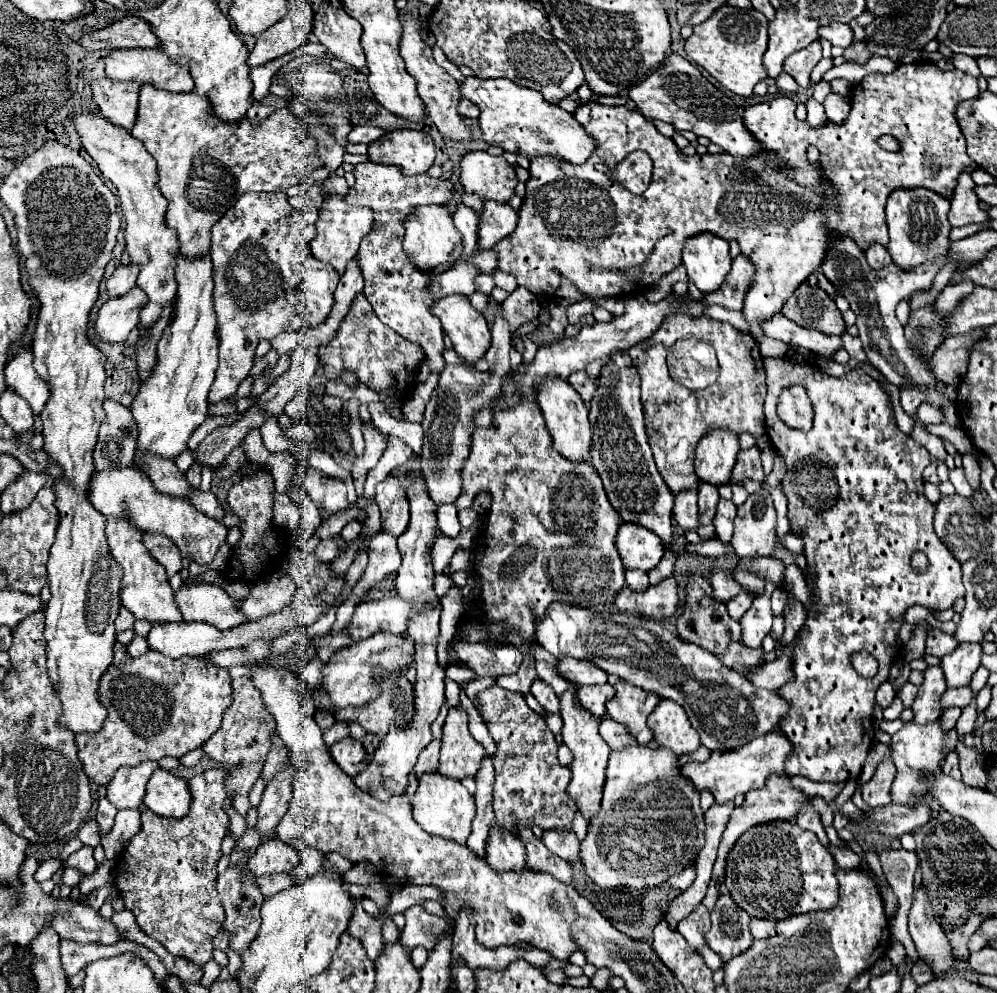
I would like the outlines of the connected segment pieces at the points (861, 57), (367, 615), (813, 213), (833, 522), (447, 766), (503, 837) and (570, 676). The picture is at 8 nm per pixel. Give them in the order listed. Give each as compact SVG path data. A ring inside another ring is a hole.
M850 20L850 28L852 28L856 40L852 40L852 48L844 50L844 60L848 64L866 64L870 58L870 52L864 44L864 28L856 20Z
M400 598L360 602L354 610L352 620L348 622L344 630L354 642L368 638L376 632L404 634L408 628L406 622L410 618L410 612L412 612L412 604L406 604Z
M912 62L912 64L898 64L894 72L890 74L880 74L880 72L874 72L874 74L868 74L858 86L852 88L852 96L850 96L850 114L848 114L848 120L844 124L832 124L832 122L826 122L824 126L818 126L818 128L810 128L806 122L798 120L794 116L794 100L790 98L774 98L770 102L760 102L760 104L752 104L746 108L744 112L744 124L746 128L764 144L764 148L768 152L776 152L790 168L794 168L794 174L790 172L782 172L778 174L778 170L768 164L764 158L734 158L730 154L696 154L696 156L684 156L680 152L680 148L676 148L674 140L668 138L668 136L662 136L656 126L652 124L652 120L644 118L638 110L628 110L624 106L604 106L604 104L598 104L598 102L586 102L586 104L580 104L574 112L574 118L582 124L582 128L596 140L596 152L592 152L592 156L584 162L584 164L568 164L566 160L556 160L554 156L536 156L530 160L530 180L526 182L526 196L522 200L522 206L518 210L518 224L512 232L512 236L506 236L504 240L500 240L500 244L496 244L492 250L496 252L498 256L498 270L502 272L508 272L516 278L518 286L530 290L536 298L544 298L544 300L556 300L556 292L560 288L560 278L566 276L574 288L578 292L582 292L586 298L610 298L610 296L628 296L630 294L630 284L636 284L636 286L650 286L654 282L658 282L662 276L666 276L668 272L672 272L680 262L682 262L682 246L684 246L684 240L690 238L690 236L696 236L700 232L712 232L720 238L726 238L726 240L732 240L736 238L740 242L740 250L742 254L750 256L750 260L756 264L756 276L752 278L752 286L746 294L746 300L744 300L744 308L742 308L742 314L750 326L750 334L760 340L764 338L764 330L760 328L760 320L768 320L768 316L776 316L782 306L786 304L786 300L794 294L794 290L812 274L818 270L818 266L822 264L824 260L824 254L826 254L826 230L832 230L832 234L844 234L844 236L850 236L852 240L856 240L856 244L866 250L872 242L880 242L880 244L888 244L888 228L886 228L886 218L884 218L884 206L886 206L886 200L890 196L890 192L894 188L916 188L916 186L924 186L924 188L930 188L938 194L942 194L944 198L952 198L954 194L954 188L956 188L956 180L958 180L958 174L960 172L972 172L976 168L976 164L968 158L966 154L966 140L962 136L962 130L956 122L956 106L962 102L962 100L968 100L968 98L976 98L978 96L978 84L976 84L976 78L968 76L966 72L962 70L938 70L934 64L930 62ZM882 134L892 134L898 142L900 142L900 152L886 152L882 150L878 144L876 144L876 138L882 136ZM808 146L816 146L820 148L820 164L822 164L822 172L816 172L814 166L808 164L806 160L806 148ZM634 150L644 150L648 152L648 156L652 158L654 162L654 172L652 172L652 182L650 182L650 188L644 192L644 194L632 194L628 192L624 186L612 182L610 178L606 178L602 172L598 172L594 166L598 162L604 162L608 166L614 166L618 164L620 160L624 160L630 152ZM820 182L830 182L834 184L834 192L836 192L836 202L832 204L826 204L822 200L822 190L820 190ZM604 190L608 192L610 200L612 200L612 208L604 208Z
M764 358L764 368L766 368L766 384L768 384L768 394L766 394L766 402L764 402L764 408L766 408L766 432L770 436L770 442L774 446L776 452L784 454L784 462L788 466L788 472L782 480L782 490L788 498L788 520L790 520L790 528L794 534L802 534L804 536L804 556L808 560L808 570L810 570L810 576L808 576L808 586L810 586L810 592L812 592L812 600L814 600L814 608L808 612L808 620L806 624L802 626L802 634L800 634L800 642L794 650L794 656L792 656L792 666L794 666L794 674L796 678L790 682L790 684L784 684L782 688L778 688L778 694L784 696L792 708L790 712L782 718L780 722L780 730L790 738L790 742L794 744L794 752L792 756L788 758L788 764L786 764L786 772L788 776L806 776L808 780L812 782L846 782L846 780L858 780L860 774L862 774L862 766L864 766L864 760L866 760L866 754L872 746L872 726L870 726L870 716L872 716L872 706L874 706L874 694L876 694L876 688L880 682L888 680L888 670L892 666L892 662L898 658L898 642L896 642L896 628L898 624L902 622L902 614L908 606L914 606L914 604L920 604L920 606L928 606L928 608L936 608L936 610L946 610L946 608L952 608L954 600L958 596L964 596L964 584L962 584L962 570L960 570L960 562L948 552L948 548L944 548L944 544L940 542L940 538L936 536L934 528L932 528L932 518L934 518L934 506L926 500L924 496L924 490L922 490L922 470L928 466L930 458L928 458L928 450L922 448L922 446L916 446L906 434L900 434L896 428L894 428L894 412L892 412L892 406L890 406L890 400L888 400L888 394L882 390L882 386L872 380L864 370L856 368L856 370L850 370L848 374L840 376L840 378L834 378L834 376L828 376L824 372L818 370L816 364L790 364L786 358ZM788 386L804 386L806 392L808 392L808 398L812 400L812 408L814 408L814 424L808 432L804 430L798 430L798 428L790 428L786 424L782 424L780 416L776 414L776 404L778 404L778 396L782 394L784 388ZM916 550L922 550L926 552L928 556L928 570L924 574L916 574L912 568L910 568L910 556L916 552ZM860 650L866 650L870 652L876 660L878 660L878 674L874 678L864 678L860 676L850 658L854 652L860 652Z
M460 706L450 708L448 718L444 722L438 772L456 780L476 778L476 772L480 770L480 762L484 760L484 756L486 750L468 732L466 712Z
M494 824L486 846L486 862L496 872L504 872L504 870L524 872L526 860L524 860L522 840L514 838L508 830Z
M570 656L560 658L558 672L566 680L576 682L578 686L582 686L582 684L604 684L606 678L608 678L608 674L602 668L596 668L594 664L588 664L588 660L574 660Z

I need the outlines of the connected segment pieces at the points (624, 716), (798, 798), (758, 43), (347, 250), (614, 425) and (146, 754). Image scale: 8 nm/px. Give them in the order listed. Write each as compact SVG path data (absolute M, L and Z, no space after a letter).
M618 682L614 688L616 696L606 704L606 716L624 724L638 744L648 744L652 740L652 730L648 728L646 718L656 708L660 696L626 682Z
M768 776L768 782L764 788L760 790L752 790L746 794L744 798L744 804L734 808L732 816L730 816L730 822L724 830L724 836L722 836L722 842L720 842L720 848L718 848L718 858L716 858L716 864L714 864L714 870L712 870L712 880L710 880L710 886L708 886L708 892L706 892L706 898L702 900L702 904L712 910L716 906L716 900L720 898L720 888L722 888L722 882L724 882L724 864L726 864L726 856L728 852L732 850L732 844L736 844L736 840L752 826L756 824L762 824L762 822L772 822L772 820L794 820L798 816L798 812L802 808L808 808L808 806L814 806L812 804L812 798L808 798L804 792L796 790L788 776Z
M720 6L714 14L694 26L694 34L686 38L686 56L694 64L708 70L722 86L740 96L750 96L752 88L766 78L766 70L762 68L762 54L768 46L766 34L766 16L756 12L754 8L736 8L736 6Z
M330 194L324 198L322 208L318 210L318 222L316 222L316 238L310 242L312 254L318 260L324 260L332 264L340 274L346 268L346 262L356 256L360 240L370 232L372 228L372 210L364 206L352 206L346 202L346 196Z
M618 350L612 360L602 366L596 396L588 404L592 424L592 466L598 470L610 504L624 522L642 524L658 534L664 546L672 536L672 500L674 494L656 470L652 450L644 430L644 414L640 400L640 374L628 354Z
M116 642L114 660L100 678L98 696L108 716L100 732L88 732L76 736L78 758L84 766L84 772L96 784L108 784L120 766L138 766L146 760L160 760L164 756L180 758L182 754L198 748L206 738L210 738L222 722L222 712L232 704L232 688L226 668L206 664L200 658L170 658L160 652L148 650L142 656L130 656L126 644Z

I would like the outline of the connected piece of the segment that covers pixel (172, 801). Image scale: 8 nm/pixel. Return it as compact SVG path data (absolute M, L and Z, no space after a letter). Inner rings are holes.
M158 768L146 786L144 804L158 816L182 818L190 810L190 800L192 794L188 788L188 780L182 776L174 776L164 768Z

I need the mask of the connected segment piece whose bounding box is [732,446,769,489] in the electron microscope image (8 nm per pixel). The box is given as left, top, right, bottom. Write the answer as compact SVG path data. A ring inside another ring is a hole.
M754 446L750 450L740 450L738 452L738 458L736 458L736 466L732 470L732 482L738 484L746 478L752 478L752 480L758 480L761 482L761 487L763 489L769 488L765 482L765 485L762 485L762 482L766 480L764 472L762 472L762 464L760 464L760 450Z

